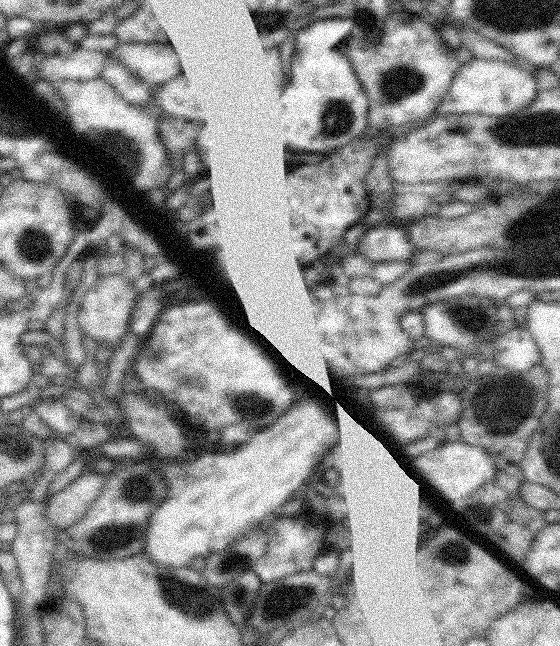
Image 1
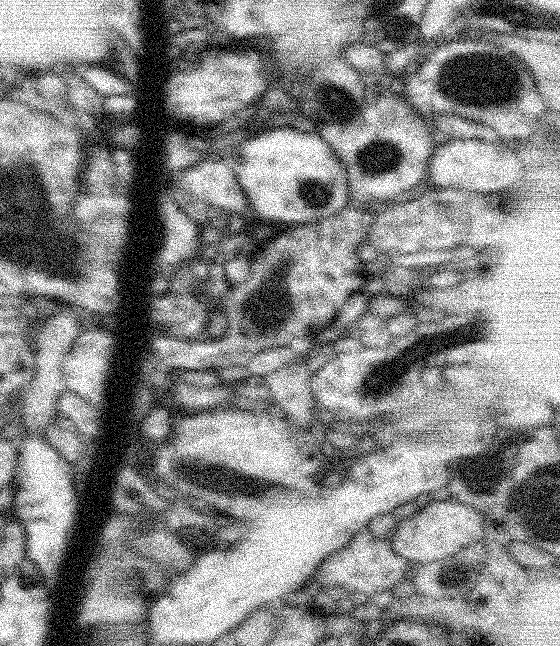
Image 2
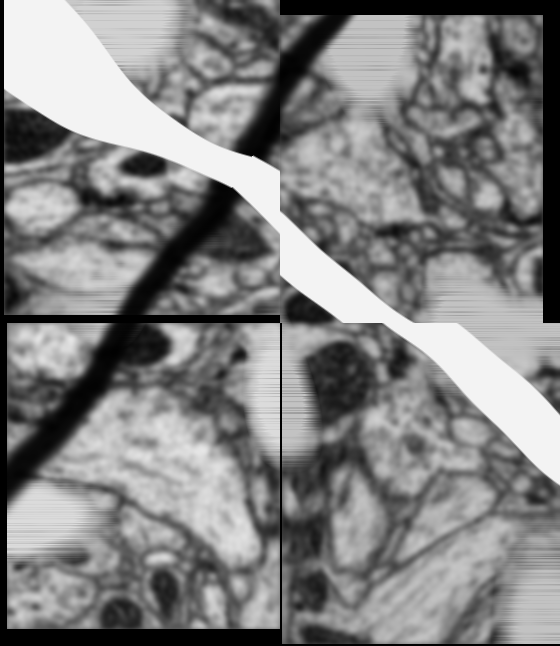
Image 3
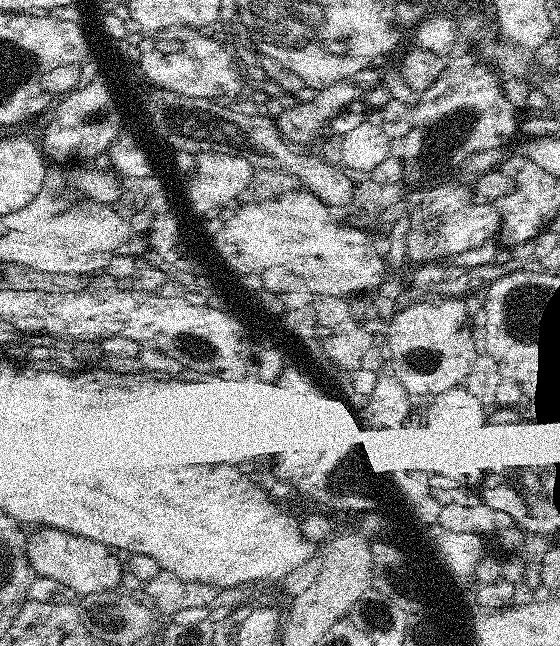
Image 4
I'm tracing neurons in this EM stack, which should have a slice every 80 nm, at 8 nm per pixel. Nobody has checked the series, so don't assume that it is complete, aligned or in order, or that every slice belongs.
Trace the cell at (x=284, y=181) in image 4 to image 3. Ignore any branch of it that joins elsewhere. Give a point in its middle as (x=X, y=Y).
(x=335, y=98)

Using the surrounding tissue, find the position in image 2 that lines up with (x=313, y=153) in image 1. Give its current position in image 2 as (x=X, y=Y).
(x=292, y=225)

